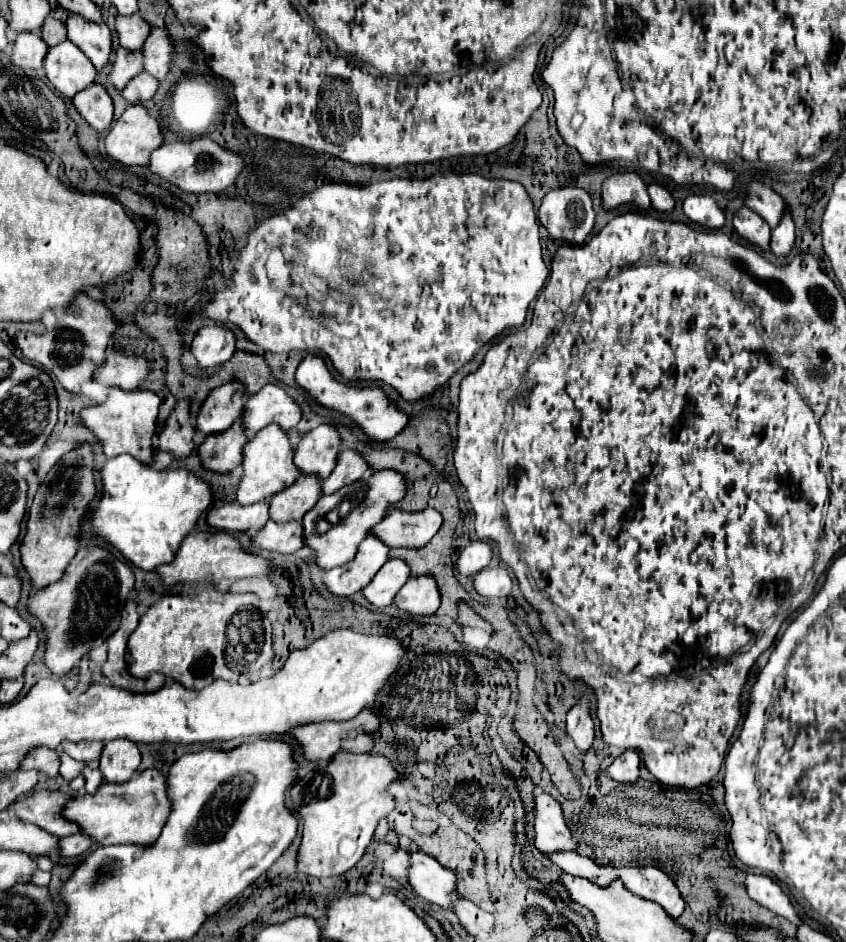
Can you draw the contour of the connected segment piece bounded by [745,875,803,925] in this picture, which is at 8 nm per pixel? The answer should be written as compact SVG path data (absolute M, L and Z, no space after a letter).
M747 875L747 893L751 899L761 903L763 907L775 911L777 915L789 919L795 925L803 925L803 919L795 911L789 895L767 875Z

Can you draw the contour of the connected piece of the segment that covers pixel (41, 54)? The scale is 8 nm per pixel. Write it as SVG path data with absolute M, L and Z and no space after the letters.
M23 33L15 41L15 49L11 55L11 63L23 71L27 69L43 69L49 45L43 41L41 33Z

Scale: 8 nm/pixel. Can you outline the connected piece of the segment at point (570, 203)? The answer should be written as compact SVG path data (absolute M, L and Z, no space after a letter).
M565 185L543 197L537 217L551 237L569 243L583 243L595 221L593 201L585 189Z

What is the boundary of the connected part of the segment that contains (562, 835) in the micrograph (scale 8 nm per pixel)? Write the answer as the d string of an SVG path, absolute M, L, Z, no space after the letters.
M537 791L537 817L535 817L535 847L543 853L553 851L577 851L579 843L571 835L571 829L563 817L559 801L549 793Z

